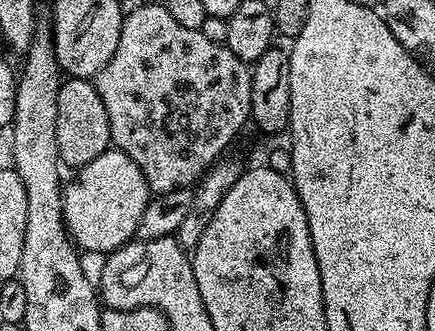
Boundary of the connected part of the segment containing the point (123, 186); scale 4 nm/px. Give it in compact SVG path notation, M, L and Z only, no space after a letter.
M111 149L81 167L77 175L78 180L67 182L61 192L62 216L75 248L109 253L131 242L137 236L144 209L152 197L136 161L122 151Z

